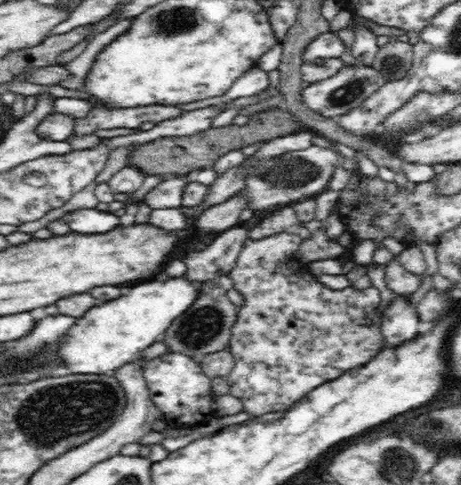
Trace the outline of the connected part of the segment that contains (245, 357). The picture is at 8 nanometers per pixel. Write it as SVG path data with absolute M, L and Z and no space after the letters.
M278 233L258 241L249 238L236 259L234 269L228 273L233 281L233 288L242 294L244 303L238 306L237 321L228 341L227 349L234 356L234 367L228 373L226 382L228 394L240 399L242 411L252 417L272 411L286 411L298 404L312 389L335 380L352 368L367 364L386 347L381 325L356 325L350 319L350 309L346 305L346 299L350 295L374 295L372 303L378 307L381 301L378 289L374 286L356 289L351 285L340 290L326 287L305 265L297 261L295 254L302 241L302 237L290 233Z

